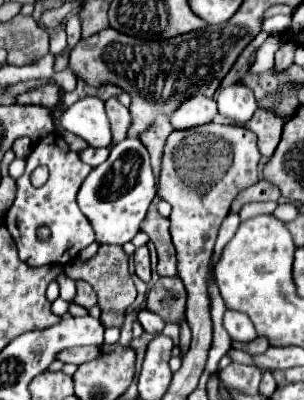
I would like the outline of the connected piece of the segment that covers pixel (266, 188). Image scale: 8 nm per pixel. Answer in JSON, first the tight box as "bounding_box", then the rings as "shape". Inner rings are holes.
{"bounding_box":[232,180,280,212],"shape":[[[260,180],[236,196],[236,200],[232,202],[232,212],[238,212],[246,202],[262,202],[262,200],[278,200],[278,198],[280,198],[280,190],[274,184]]]}

